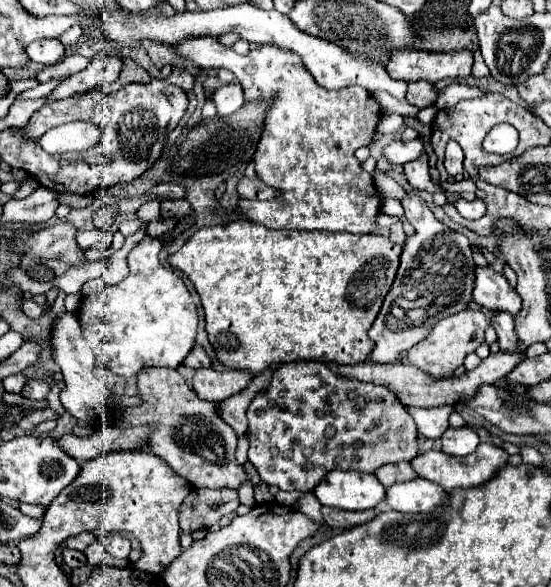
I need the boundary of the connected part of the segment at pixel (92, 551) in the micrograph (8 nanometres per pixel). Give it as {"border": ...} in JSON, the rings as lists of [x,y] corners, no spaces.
{"border":[[[94,540],[86,550],[84,550],[88,564],[90,566],[98,566],[98,564],[106,564],[106,566],[114,566],[114,568],[126,568],[130,562],[128,560],[118,560],[114,556],[110,556],[104,548],[100,540]]]}

